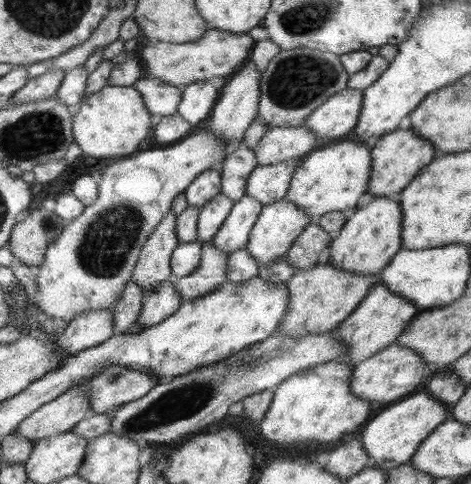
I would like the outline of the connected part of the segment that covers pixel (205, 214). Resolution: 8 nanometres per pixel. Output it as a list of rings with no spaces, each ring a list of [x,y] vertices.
[[[220,192],[210,202],[201,206],[197,220],[197,241],[212,241],[216,232],[229,215],[235,201]]]

